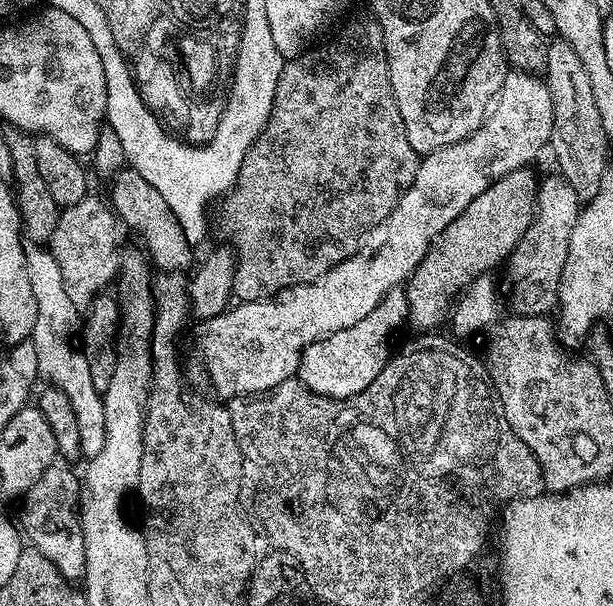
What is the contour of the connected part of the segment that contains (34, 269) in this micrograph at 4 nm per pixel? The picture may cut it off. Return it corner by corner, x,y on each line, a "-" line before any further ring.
31,244
26,247
29,282
33,284
33,300
37,300
37,324
33,324
30,341
37,352
37,368
46,381
57,387
65,396
69,396
69,404
73,404
73,412
77,414
77,428
81,428
82,457
89,460
101,452
105,444
105,408
101,391
93,388
93,379
89,373
89,364
85,360
82,349
77,345
77,331
81,326
80,307
69,300
69,292
65,292
65,284
61,280
61,264
51,255
50,249
43,244

